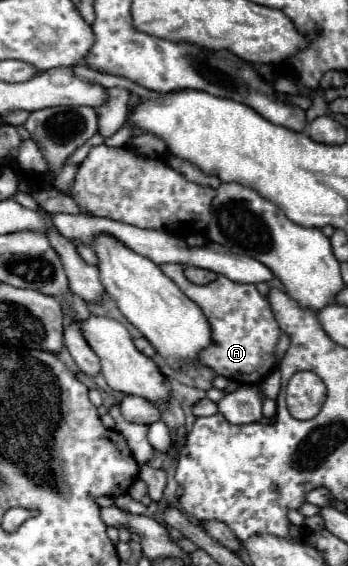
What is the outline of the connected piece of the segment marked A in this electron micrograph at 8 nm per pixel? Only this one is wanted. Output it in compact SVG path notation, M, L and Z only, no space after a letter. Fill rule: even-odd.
M166 263L160 269L184 291L186 297L198 303L208 317L214 345L202 351L200 363L214 369L218 375L234 379L238 385L262 383L274 369L274 347L280 337L280 327L272 315L268 299L260 295L254 285L236 283L224 275L208 285L194 285L184 277L182 265Z

